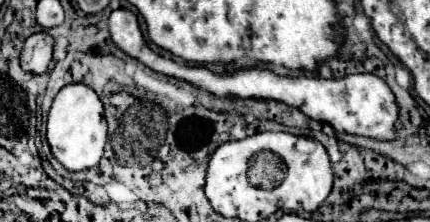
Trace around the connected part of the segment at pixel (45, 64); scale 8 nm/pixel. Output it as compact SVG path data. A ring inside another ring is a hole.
M45 31L31 35L21 51L21 67L27 73L47 73L53 53L53 37Z

